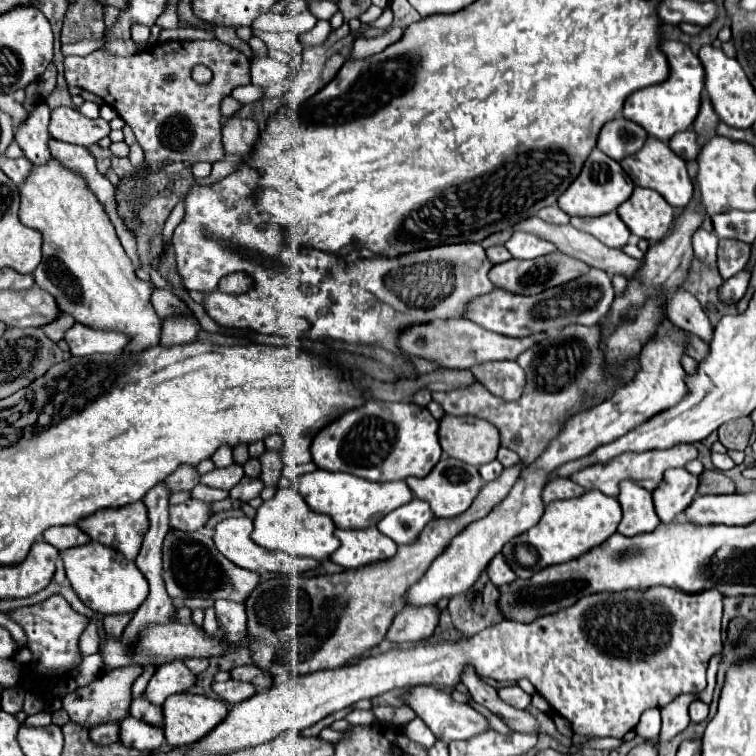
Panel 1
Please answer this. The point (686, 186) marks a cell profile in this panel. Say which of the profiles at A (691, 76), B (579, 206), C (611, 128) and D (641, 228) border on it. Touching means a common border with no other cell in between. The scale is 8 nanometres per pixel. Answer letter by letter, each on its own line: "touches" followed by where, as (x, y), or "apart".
A: touches (657, 138)
B: touches (627, 174)
C: touches (635, 152)
D: touches (659, 193)

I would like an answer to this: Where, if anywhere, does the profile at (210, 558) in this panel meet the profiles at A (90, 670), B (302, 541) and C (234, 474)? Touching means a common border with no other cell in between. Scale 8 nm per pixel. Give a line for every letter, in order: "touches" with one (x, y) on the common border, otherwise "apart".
A: apart
B: apart
C: apart

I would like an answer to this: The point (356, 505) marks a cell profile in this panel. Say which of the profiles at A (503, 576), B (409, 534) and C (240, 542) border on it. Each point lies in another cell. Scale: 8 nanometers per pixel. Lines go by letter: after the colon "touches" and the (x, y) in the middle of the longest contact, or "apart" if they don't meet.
A: apart
B: touches (393, 510)
C: apart

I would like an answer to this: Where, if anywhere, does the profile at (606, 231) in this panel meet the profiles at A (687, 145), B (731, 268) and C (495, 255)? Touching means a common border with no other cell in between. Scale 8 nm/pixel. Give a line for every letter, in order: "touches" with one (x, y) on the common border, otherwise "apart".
A: apart
B: apart
C: apart

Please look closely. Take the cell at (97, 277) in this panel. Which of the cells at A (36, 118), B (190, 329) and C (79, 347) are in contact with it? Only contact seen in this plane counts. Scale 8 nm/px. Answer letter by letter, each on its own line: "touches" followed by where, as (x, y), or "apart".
A: touches (43, 164)
B: touches (161, 331)
C: touches (106, 331)

